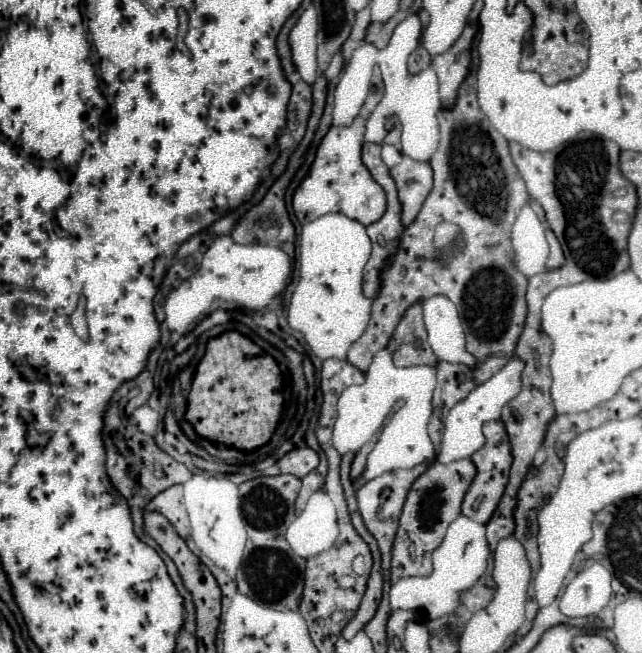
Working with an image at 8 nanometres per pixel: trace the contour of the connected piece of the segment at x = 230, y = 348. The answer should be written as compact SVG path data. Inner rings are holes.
M232 330L206 344L206 354L190 386L186 420L202 438L248 452L264 446L272 438L282 404L282 378L276 360L250 338Z

